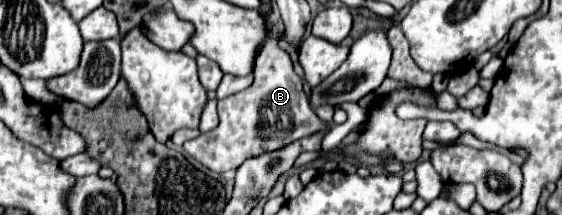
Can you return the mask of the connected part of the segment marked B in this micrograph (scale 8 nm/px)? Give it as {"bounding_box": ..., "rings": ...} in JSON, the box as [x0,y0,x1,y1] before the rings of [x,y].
{"bounding_box":[182,18,334,172],"rings":[[[282,18],[281,21],[268,21],[268,26],[270,38],[256,57],[252,86],[218,100],[218,126],[182,144],[186,154],[202,162],[212,172],[236,170],[246,158],[280,150],[308,134],[316,134],[318,130],[328,132],[334,126],[334,122],[326,122],[316,116],[302,90],[302,78],[292,68],[290,56],[278,48],[277,35],[284,31]]]}

